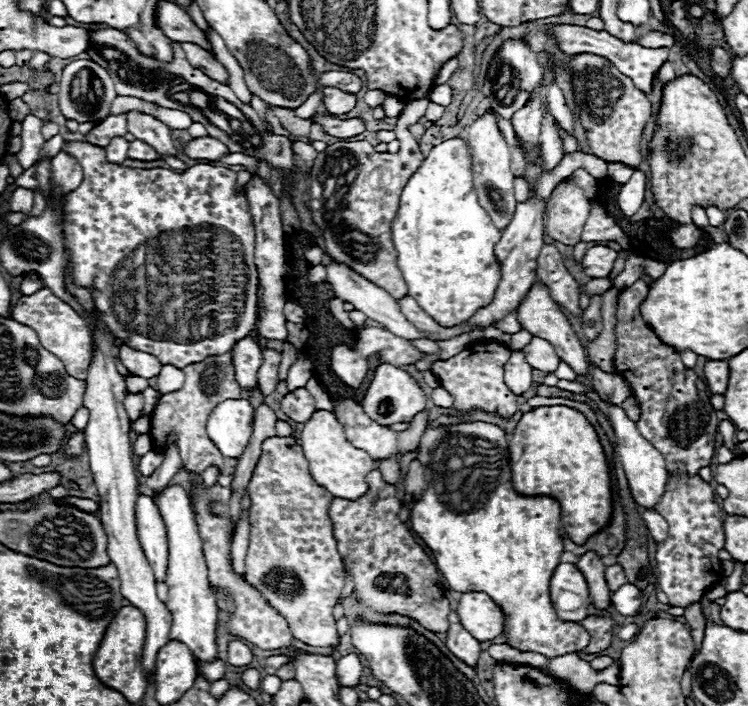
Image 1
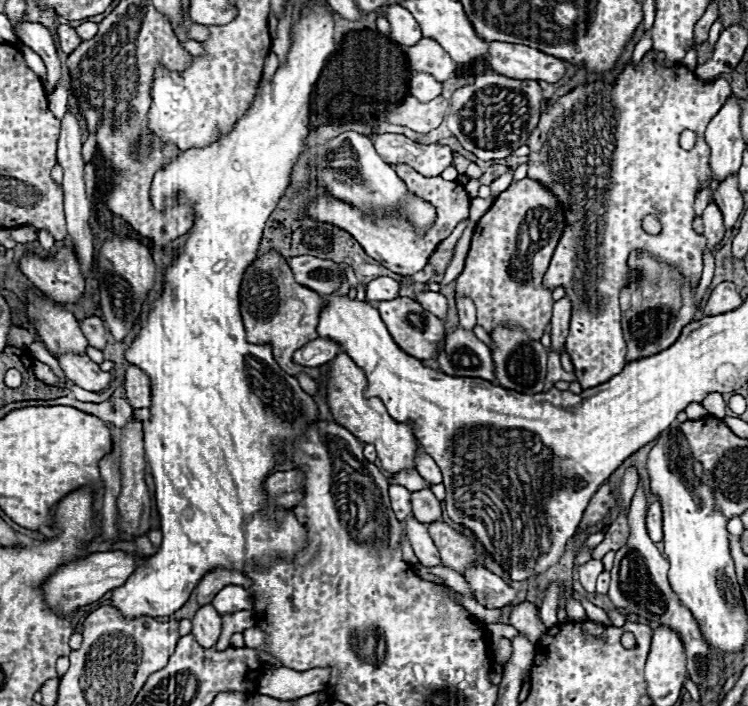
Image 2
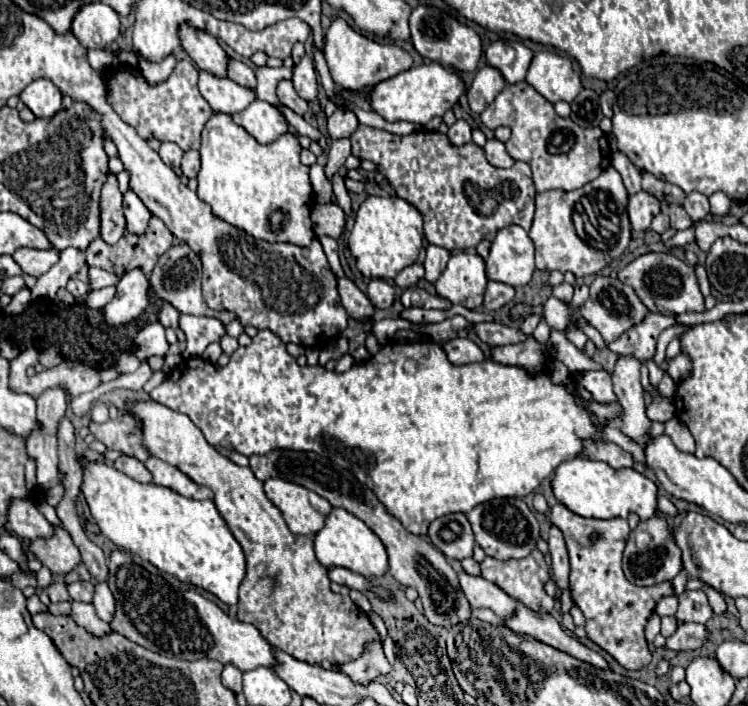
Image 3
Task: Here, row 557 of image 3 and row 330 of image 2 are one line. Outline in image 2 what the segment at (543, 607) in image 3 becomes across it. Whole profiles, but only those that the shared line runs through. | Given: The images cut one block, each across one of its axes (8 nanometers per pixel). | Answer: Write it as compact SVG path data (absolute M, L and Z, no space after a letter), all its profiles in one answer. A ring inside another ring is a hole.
M524 178L510 184L478 220L466 266L458 276L456 290L474 300L478 324L488 332L512 320L534 338L552 316L552 290L542 286L542 276L550 264L558 238L564 230L562 204L536 180Z

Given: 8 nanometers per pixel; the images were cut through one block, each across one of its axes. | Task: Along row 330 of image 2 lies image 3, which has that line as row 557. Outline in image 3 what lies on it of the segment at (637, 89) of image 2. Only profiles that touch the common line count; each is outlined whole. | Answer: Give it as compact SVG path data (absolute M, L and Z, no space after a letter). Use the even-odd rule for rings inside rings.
M554 504L550 520L564 534L566 548L570 554L570 594L574 604L586 618L586 634L602 650L606 650L618 664L628 670L642 670L650 664L650 650L644 638L644 626L662 596L672 594L670 582L656 586L636 586L626 580L622 572L622 552L630 534L628 522L622 518L596 520L582 518L564 504Z

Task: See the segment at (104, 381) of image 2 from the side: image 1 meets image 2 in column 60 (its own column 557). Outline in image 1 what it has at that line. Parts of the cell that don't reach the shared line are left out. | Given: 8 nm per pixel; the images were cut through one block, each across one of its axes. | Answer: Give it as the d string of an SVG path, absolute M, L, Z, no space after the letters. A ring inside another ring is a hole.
M534 336L532 342L526 348L522 348L522 352L526 354L526 360L528 360L528 364L532 364L532 368L542 370L546 374L556 372L556 368L560 364L560 356L554 352L552 344L548 344L546 340L542 340L538 336Z

